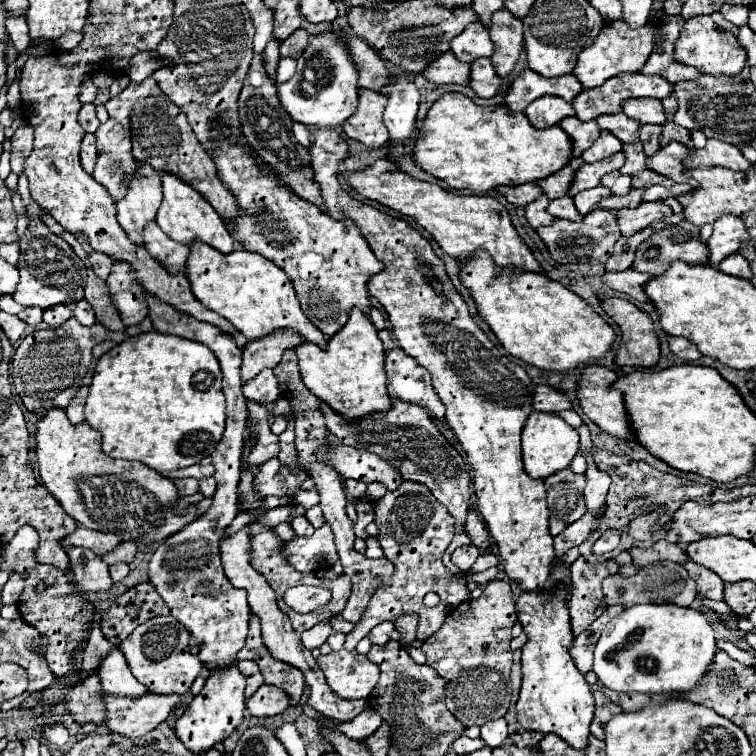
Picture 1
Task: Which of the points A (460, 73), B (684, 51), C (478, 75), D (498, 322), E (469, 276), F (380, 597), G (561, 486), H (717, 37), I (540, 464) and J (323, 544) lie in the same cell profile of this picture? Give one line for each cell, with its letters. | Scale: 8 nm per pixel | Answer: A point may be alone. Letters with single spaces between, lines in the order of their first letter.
A
B H
C
D E
F
G
I
J

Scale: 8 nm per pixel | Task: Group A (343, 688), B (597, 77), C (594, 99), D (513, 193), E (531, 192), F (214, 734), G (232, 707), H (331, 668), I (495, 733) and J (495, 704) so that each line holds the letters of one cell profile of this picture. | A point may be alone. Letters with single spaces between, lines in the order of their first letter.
A H
B
C
D E
F G
I
J

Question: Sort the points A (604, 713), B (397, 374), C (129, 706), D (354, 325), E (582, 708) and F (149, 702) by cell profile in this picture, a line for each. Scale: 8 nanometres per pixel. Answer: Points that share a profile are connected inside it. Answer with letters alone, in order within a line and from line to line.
A
B
C F
D
E

